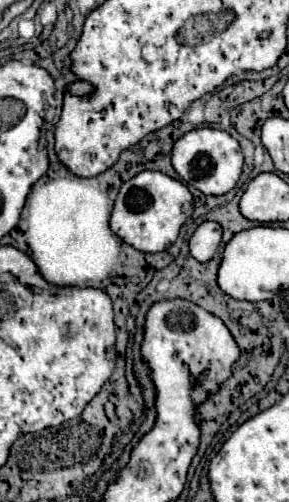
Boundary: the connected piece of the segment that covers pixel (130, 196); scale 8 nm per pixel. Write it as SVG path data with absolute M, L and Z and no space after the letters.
M143 170L121 186L111 214L111 230L141 252L163 252L177 240L183 222L191 214L193 196L183 182L173 180L163 172Z

